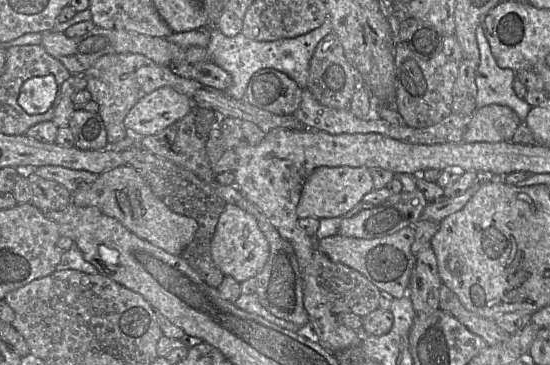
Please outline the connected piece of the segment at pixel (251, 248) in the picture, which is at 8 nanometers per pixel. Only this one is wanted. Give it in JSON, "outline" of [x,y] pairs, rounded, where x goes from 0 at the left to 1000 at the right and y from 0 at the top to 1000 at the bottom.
{"outline":[[[413,556],[398,595],[384,660],[384,704],[407,756],[420,756],[435,775],[467,756],[480,734],[491,696],[489,666],[469,619],[465,597],[436,567]]]}

